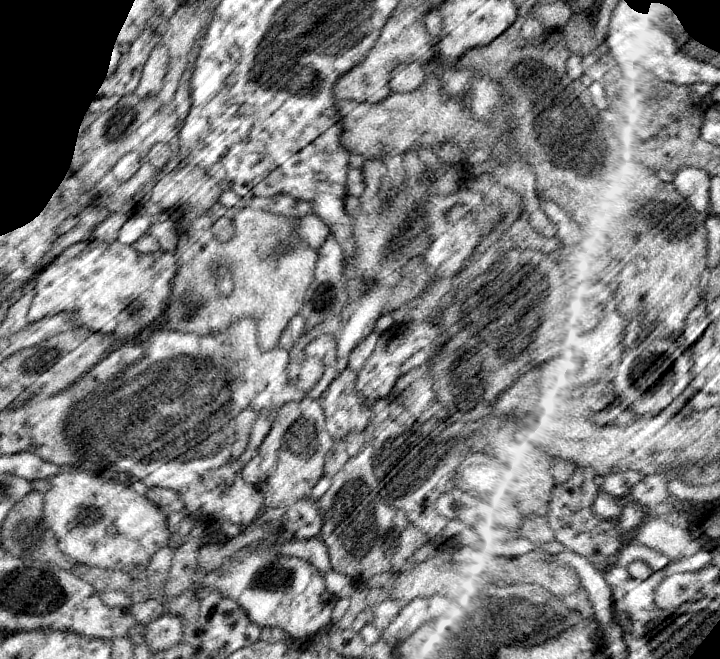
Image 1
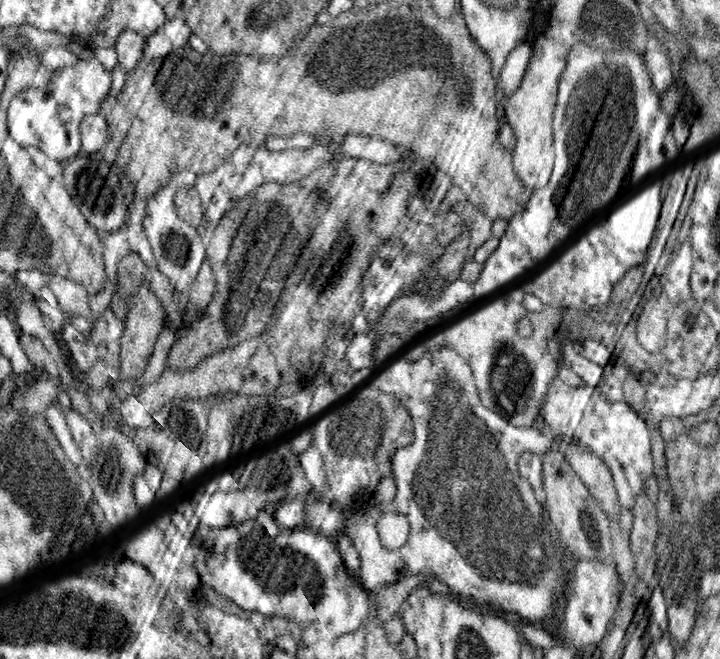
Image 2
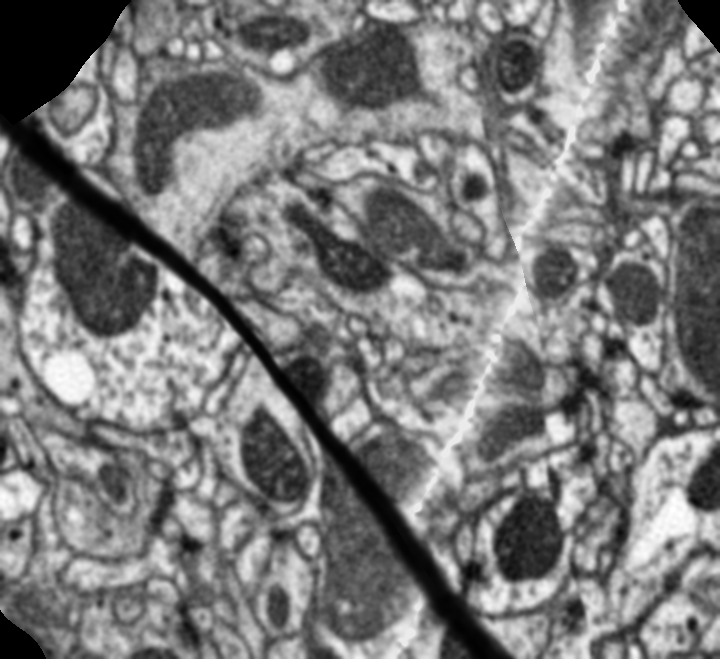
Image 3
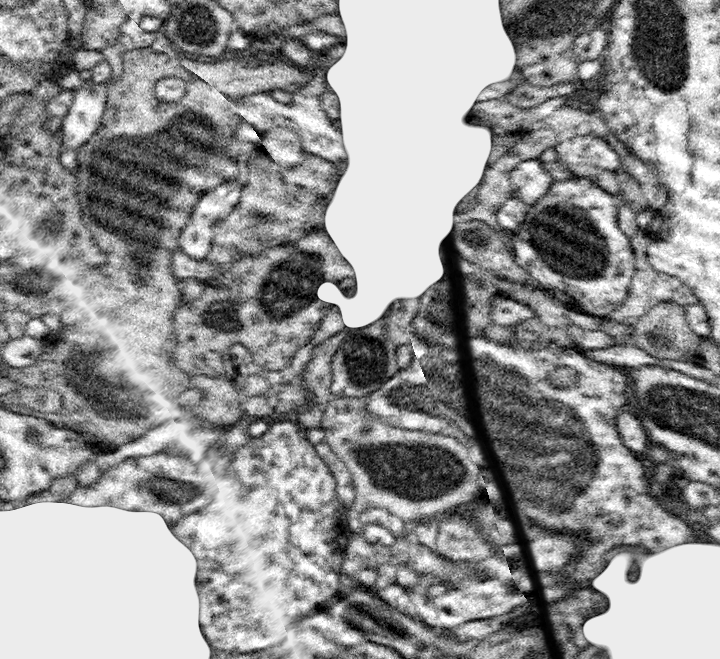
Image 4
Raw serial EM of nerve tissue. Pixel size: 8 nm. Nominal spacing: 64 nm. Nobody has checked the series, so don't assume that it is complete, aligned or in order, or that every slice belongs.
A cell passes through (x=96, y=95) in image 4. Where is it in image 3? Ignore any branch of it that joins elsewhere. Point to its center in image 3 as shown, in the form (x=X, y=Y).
(x=399, y=11)

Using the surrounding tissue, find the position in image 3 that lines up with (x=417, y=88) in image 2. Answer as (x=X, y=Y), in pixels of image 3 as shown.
(x=188, y=150)

